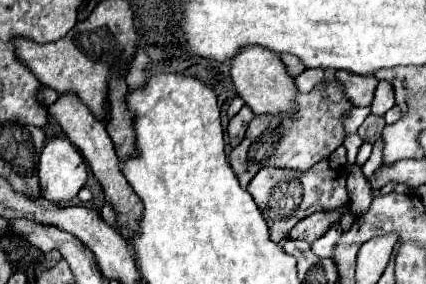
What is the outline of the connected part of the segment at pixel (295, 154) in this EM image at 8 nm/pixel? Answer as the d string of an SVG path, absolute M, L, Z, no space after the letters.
M329 78L323 88L315 88L315 92L299 94L297 104L299 110L295 116L255 116L247 128L245 140L231 150L229 164L241 186L247 186L263 166L309 170L343 144L343 112L353 104L343 96L343 88L339 88L333 78Z

